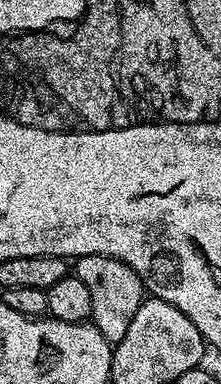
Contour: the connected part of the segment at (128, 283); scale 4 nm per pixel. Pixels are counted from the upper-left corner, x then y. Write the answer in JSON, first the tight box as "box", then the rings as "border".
{"box":[73,254,143,345],"border":[[[105,254],[78,257],[73,264],[73,275],[81,278],[85,286],[89,286],[89,295],[93,298],[90,323],[94,324],[97,330],[101,330],[101,334],[111,345],[119,344],[133,322],[133,314],[137,314],[137,310],[143,305],[143,279],[125,262],[109,258]]]}

